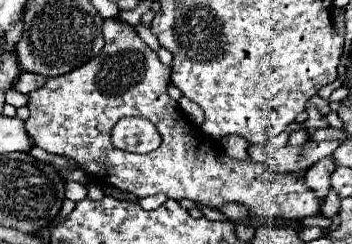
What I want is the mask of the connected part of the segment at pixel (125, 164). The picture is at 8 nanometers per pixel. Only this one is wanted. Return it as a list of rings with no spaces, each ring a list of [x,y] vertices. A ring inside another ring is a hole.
[[[107,18],[103,22],[103,36],[105,46],[97,58],[69,74],[63,74],[59,78],[47,78],[43,88],[29,94],[31,116],[25,122],[25,130],[33,138],[35,146],[49,154],[59,154],[63,158],[73,160],[81,170],[85,170],[95,180],[105,180],[107,184],[119,190],[135,194],[137,198],[167,194],[173,200],[189,198],[209,208],[219,208],[223,204],[235,202],[243,204],[249,214],[265,216],[271,220],[303,220],[309,216],[317,216],[321,212],[323,200],[309,186],[305,186],[303,174],[279,174],[267,168],[265,164],[253,162],[249,158],[229,158],[217,140],[205,136],[201,128],[195,128],[183,114],[179,102],[175,102],[167,94],[167,88],[171,86],[171,66],[161,64],[157,54],[137,36],[133,26],[115,18]],[[125,116],[143,116],[151,120],[163,138],[161,146],[149,154],[129,154],[117,150],[111,144],[111,130],[117,124],[117,120]]]

